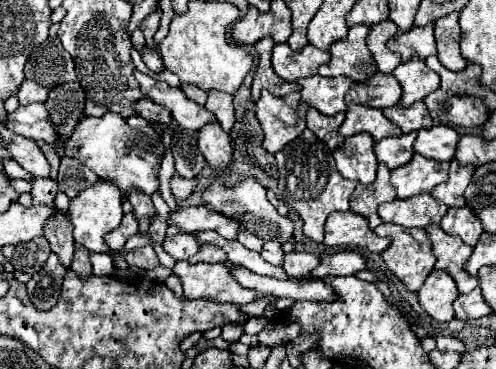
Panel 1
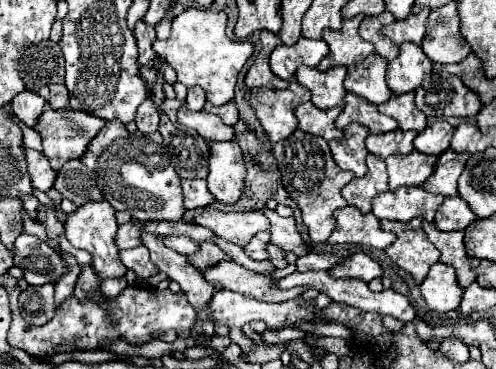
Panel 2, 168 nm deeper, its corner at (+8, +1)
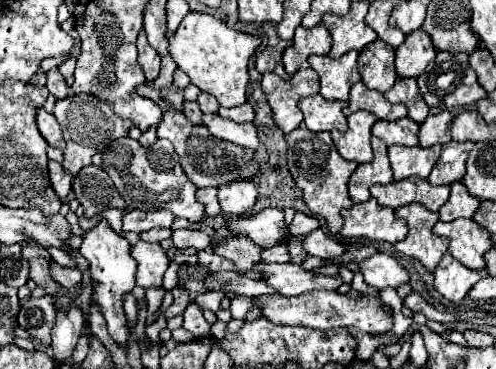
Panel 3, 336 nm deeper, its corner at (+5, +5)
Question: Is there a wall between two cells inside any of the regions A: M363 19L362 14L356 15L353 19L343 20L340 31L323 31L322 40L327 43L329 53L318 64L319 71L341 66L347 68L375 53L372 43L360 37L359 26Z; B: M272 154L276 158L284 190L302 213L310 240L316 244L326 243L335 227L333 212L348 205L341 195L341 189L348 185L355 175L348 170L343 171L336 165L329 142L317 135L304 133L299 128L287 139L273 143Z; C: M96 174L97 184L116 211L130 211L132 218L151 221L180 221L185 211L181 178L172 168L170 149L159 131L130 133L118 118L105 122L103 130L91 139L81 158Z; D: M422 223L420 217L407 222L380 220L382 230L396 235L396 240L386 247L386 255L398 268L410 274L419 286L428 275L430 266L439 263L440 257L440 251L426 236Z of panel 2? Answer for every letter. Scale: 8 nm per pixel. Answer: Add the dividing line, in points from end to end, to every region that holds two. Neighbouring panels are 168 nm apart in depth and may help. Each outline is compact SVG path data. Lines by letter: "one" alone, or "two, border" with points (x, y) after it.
A: one
B: one
C: one
D: one

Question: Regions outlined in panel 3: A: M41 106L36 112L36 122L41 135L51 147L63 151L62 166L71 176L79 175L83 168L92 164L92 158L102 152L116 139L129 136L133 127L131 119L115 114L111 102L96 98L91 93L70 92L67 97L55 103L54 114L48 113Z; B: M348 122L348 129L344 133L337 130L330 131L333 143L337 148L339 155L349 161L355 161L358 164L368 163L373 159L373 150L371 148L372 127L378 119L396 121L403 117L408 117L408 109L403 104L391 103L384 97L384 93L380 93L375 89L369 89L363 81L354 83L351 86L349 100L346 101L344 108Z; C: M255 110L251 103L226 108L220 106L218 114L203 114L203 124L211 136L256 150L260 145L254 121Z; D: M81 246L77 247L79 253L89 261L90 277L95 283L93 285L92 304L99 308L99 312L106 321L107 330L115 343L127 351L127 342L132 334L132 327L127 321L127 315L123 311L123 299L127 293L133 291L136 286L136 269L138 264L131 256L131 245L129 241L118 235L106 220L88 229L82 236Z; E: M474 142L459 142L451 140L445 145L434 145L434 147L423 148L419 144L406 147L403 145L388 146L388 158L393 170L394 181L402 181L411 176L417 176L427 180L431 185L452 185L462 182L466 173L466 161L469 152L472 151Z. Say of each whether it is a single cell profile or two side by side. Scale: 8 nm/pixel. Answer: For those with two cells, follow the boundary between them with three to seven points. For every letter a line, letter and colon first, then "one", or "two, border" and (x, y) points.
A: two, border (54, 114), (54, 118), (58, 122), (64, 138), (65, 146), (63, 150)
B: two, border (346, 116), (351, 112), (364, 109), (378, 118)
C: two, border (218, 114), (236, 122), (251, 122)
D: one
E: two, border (442, 145), (439, 156), (427, 175), (427, 179)

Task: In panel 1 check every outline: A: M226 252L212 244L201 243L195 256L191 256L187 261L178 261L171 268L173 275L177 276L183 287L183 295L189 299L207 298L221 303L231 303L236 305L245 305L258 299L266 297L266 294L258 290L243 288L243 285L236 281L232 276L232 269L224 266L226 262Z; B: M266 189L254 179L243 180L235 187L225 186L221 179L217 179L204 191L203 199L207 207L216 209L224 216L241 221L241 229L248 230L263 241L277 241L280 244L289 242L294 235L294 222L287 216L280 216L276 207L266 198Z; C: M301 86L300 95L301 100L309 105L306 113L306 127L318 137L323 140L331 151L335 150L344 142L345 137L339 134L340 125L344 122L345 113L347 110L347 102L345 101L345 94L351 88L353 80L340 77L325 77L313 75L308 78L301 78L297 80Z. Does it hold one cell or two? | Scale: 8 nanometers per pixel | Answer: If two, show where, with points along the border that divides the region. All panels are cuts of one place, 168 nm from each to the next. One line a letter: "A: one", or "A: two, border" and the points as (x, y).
A: two, border (187, 261), (219, 261), (222, 263)
B: one
C: two, border (309, 107), (315, 107), (325, 115), (331, 115), (339, 111), (345, 112)

